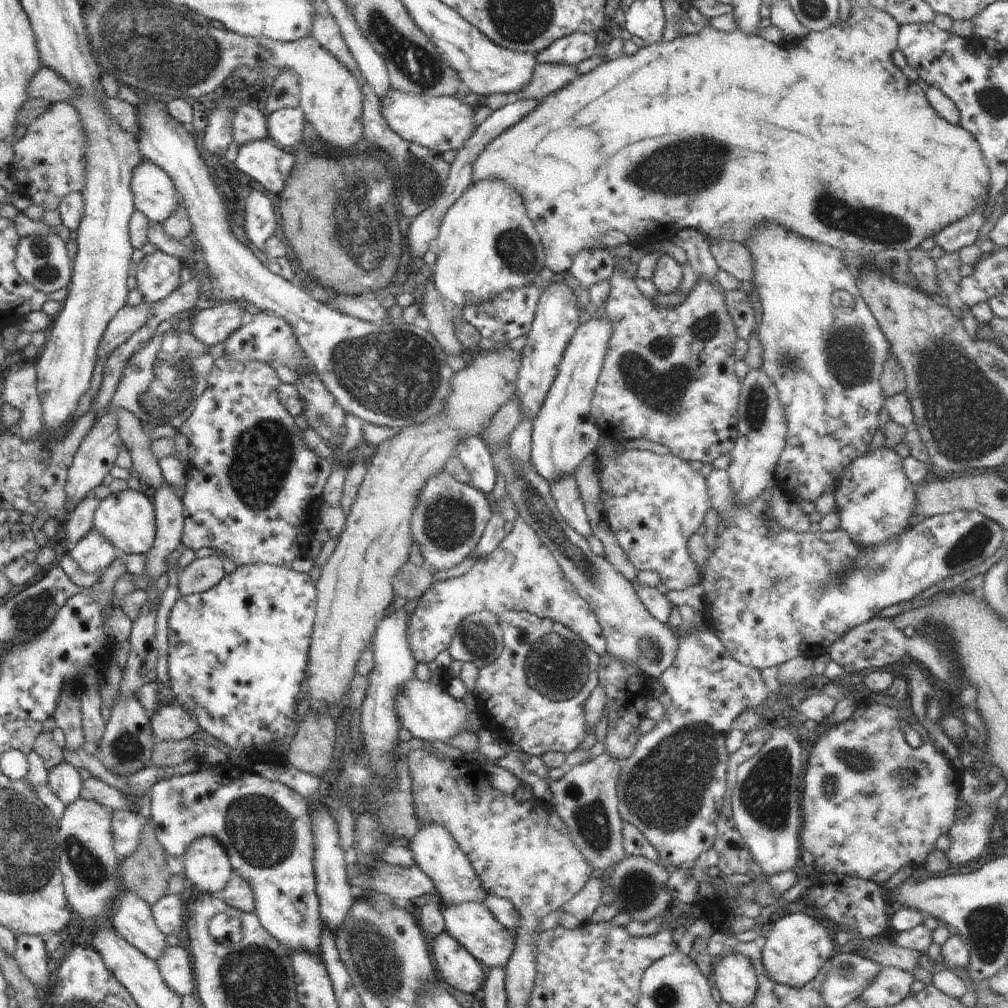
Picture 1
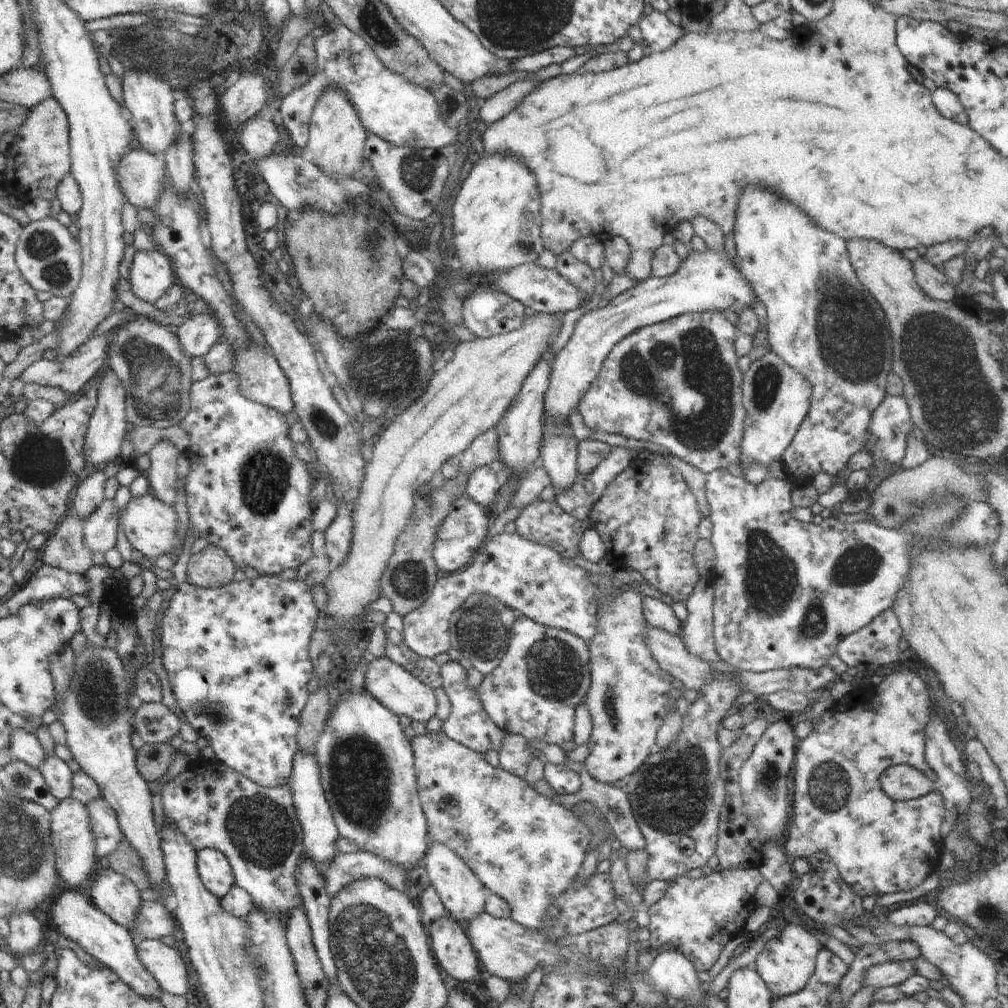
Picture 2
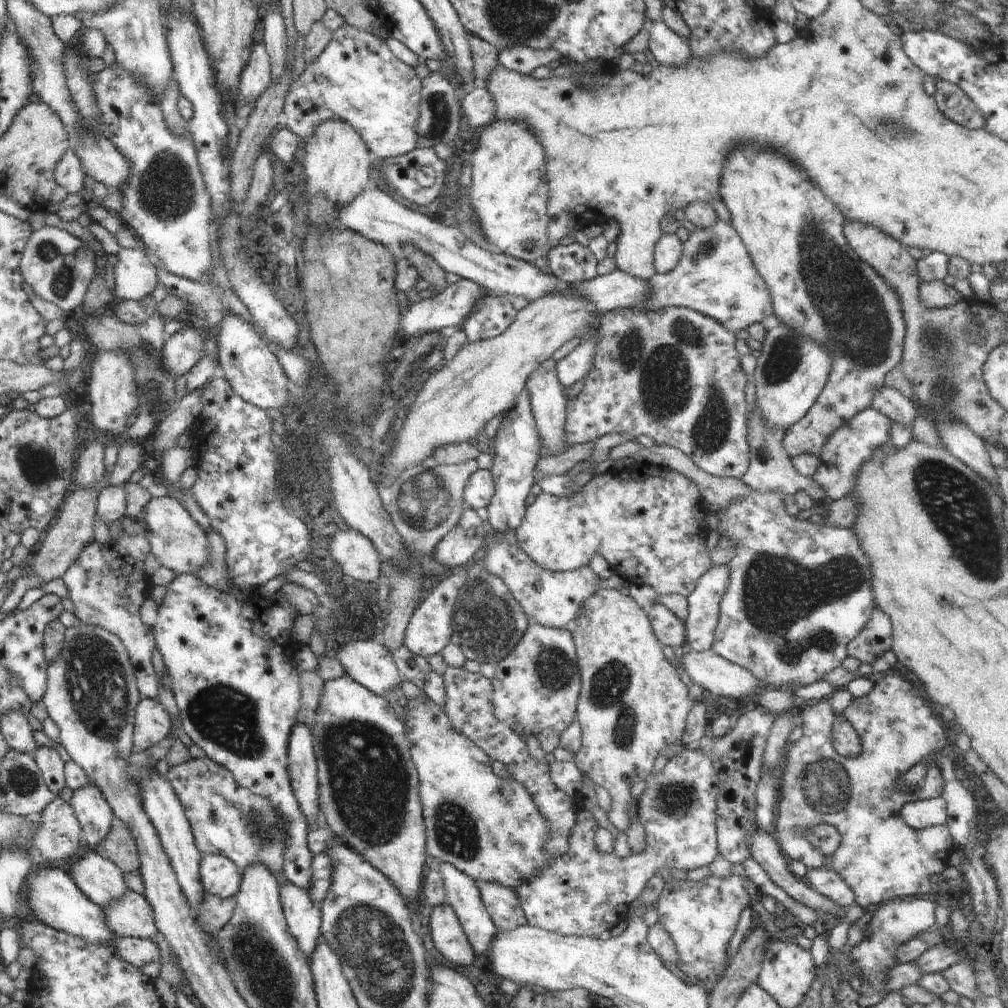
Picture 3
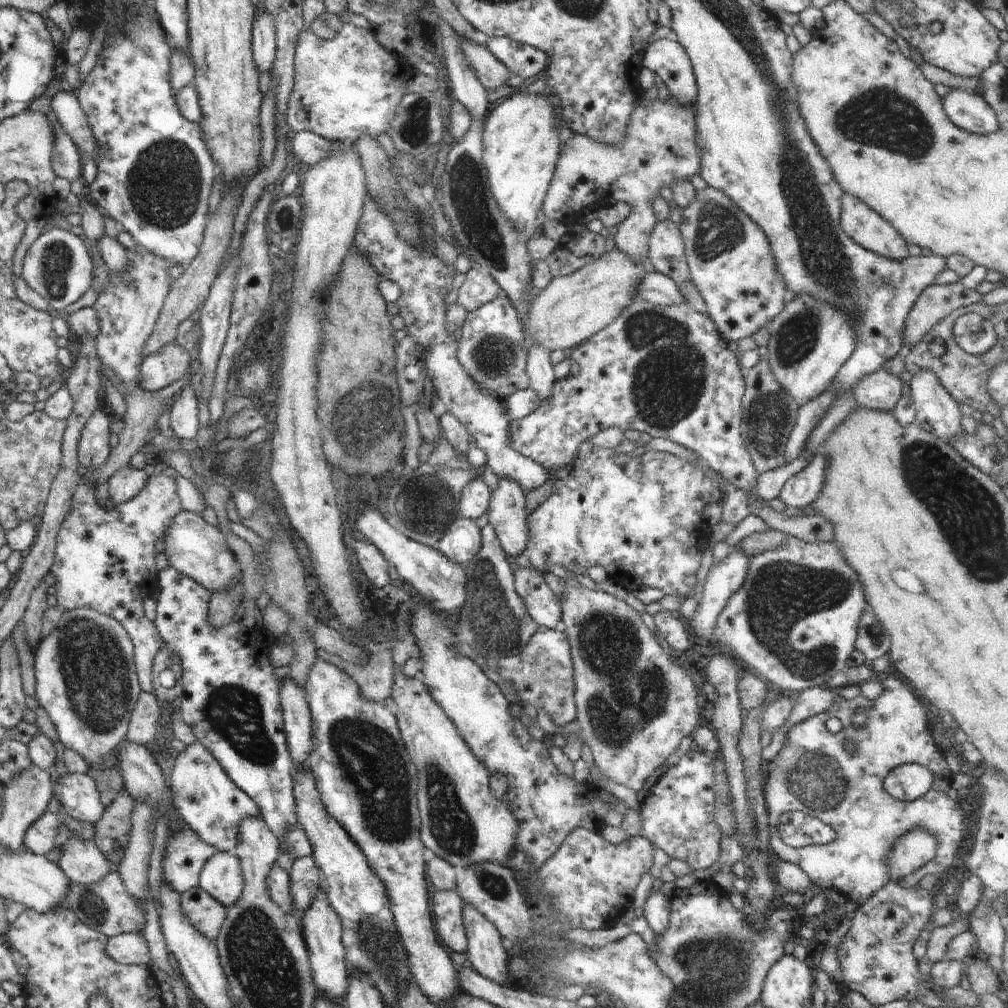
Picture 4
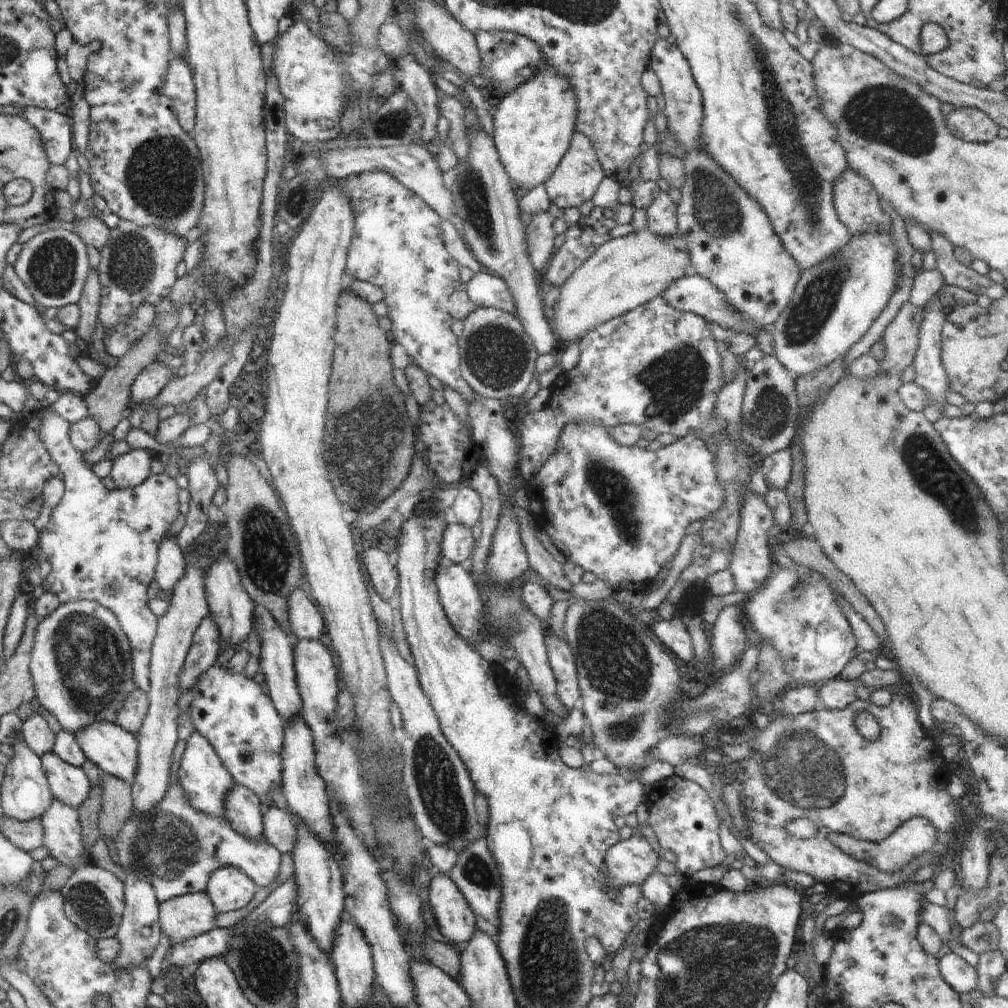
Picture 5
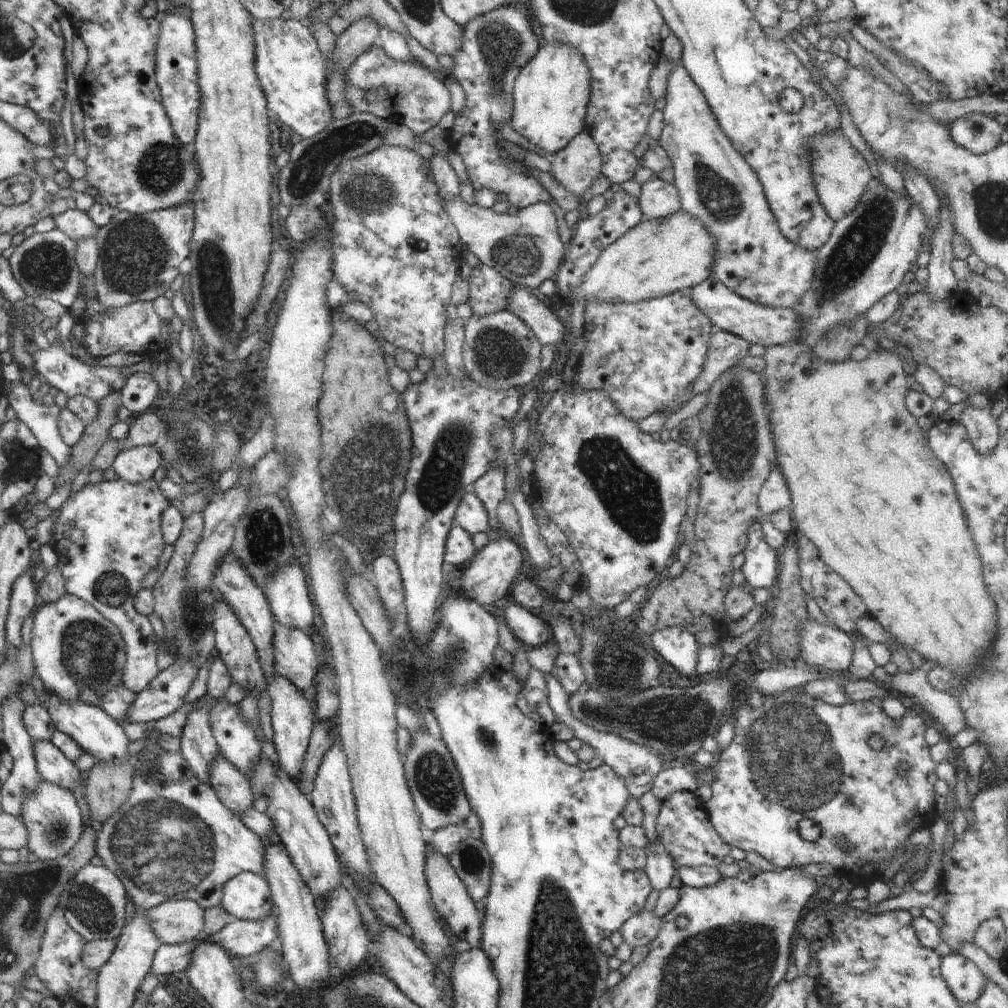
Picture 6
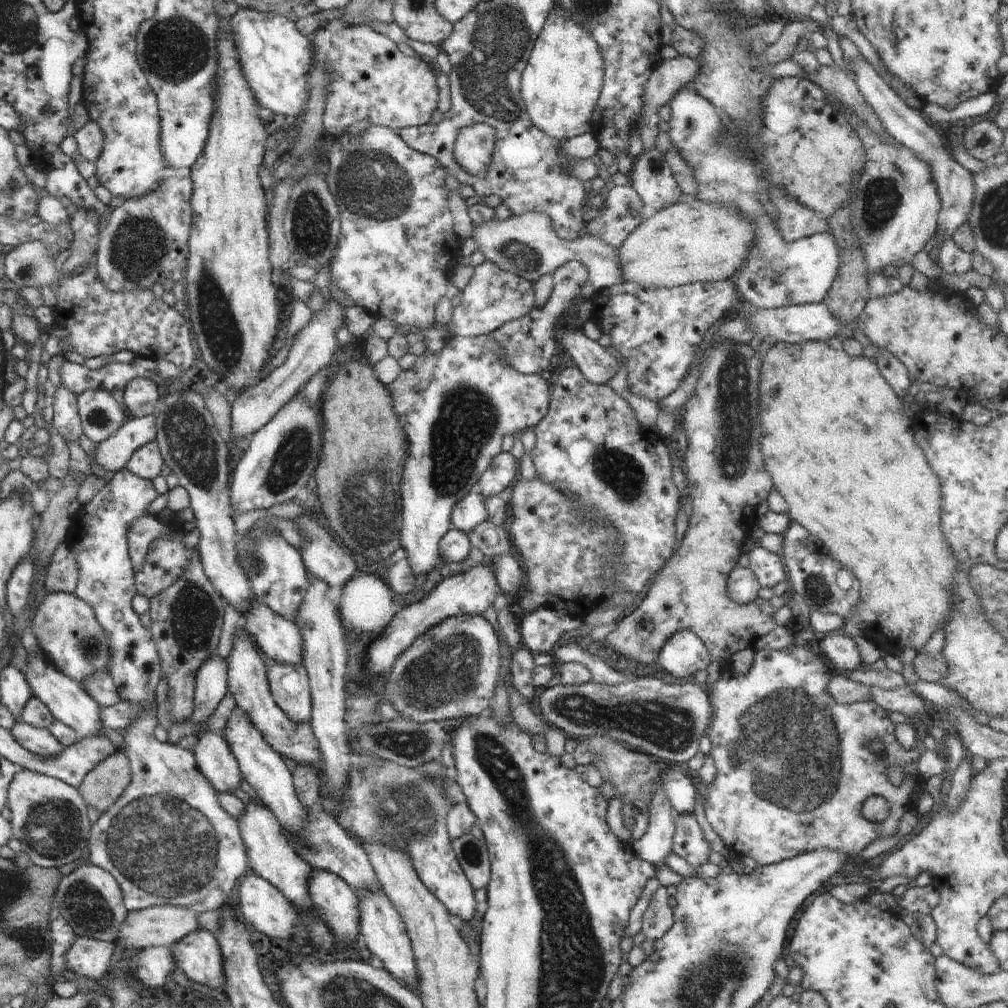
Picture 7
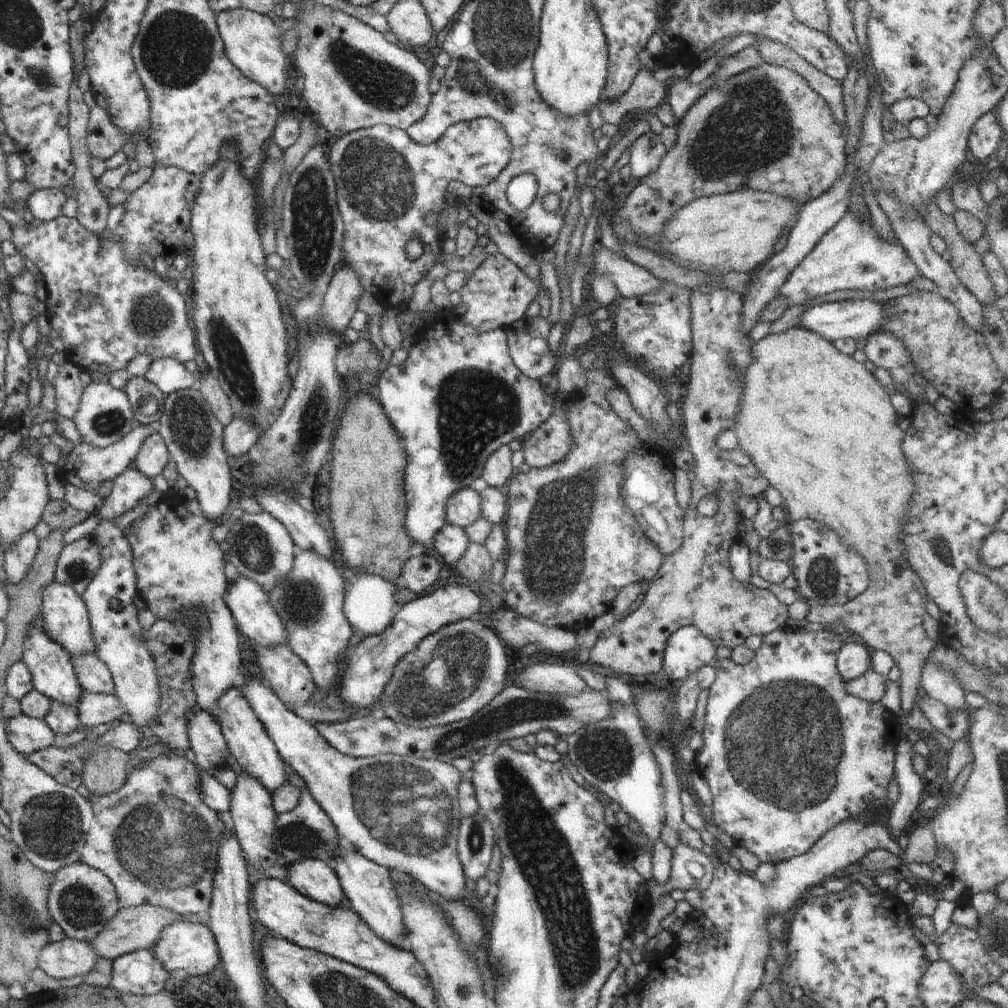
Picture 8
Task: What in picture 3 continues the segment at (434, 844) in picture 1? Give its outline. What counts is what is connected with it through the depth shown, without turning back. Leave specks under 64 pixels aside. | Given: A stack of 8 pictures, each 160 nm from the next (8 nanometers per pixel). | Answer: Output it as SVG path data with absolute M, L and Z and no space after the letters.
M440 861L438 868L445 884L445 893L447 896L446 903L454 909L454 912L462 925L462 930L468 937L475 956L484 959L484 963L487 963L490 945L494 935L497 933L497 928L492 922L488 911L485 909L475 880L472 880L467 874L456 870L456 868L448 863L442 863Z

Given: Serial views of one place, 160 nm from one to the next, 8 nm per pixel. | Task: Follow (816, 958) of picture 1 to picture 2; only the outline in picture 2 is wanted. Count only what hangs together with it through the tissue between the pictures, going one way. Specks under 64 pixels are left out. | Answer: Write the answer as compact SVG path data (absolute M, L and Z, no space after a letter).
M786 925L778 938L772 938L765 945L764 951L759 953L753 965L754 970L766 983L771 995L775 998L799 993L807 987L808 981L815 969L815 960L822 945L812 933L803 927Z

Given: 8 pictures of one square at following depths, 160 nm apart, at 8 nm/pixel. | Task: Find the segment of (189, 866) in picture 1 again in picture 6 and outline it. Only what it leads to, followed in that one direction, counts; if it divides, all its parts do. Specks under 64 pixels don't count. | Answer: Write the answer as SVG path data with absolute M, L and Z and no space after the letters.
M250 871L225 881L220 906L241 921L263 921L276 912L269 884Z

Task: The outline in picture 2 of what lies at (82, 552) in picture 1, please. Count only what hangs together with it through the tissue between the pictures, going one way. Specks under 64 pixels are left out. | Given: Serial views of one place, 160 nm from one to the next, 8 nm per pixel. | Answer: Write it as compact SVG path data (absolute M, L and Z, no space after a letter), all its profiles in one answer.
M104 499L89 517L83 520L85 545L93 552L110 550L116 546L119 528L119 508L115 500Z

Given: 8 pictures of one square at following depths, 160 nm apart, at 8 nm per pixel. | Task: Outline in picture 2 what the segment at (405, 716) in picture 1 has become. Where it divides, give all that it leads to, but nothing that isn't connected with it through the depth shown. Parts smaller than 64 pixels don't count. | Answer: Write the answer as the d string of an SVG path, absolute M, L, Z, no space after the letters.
M386 655L380 658L374 657L368 664L365 664L364 676L364 690L399 717L402 715L414 722L416 720L424 722L424 720L428 721L433 716L436 716L437 702L434 690L420 682L418 678L412 676L403 666L396 664Z

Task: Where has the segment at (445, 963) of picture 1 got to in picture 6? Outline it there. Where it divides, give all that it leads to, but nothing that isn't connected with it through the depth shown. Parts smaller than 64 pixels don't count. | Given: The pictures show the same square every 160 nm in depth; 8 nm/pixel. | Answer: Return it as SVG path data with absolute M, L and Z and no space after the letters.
M427 846L426 852L425 877L438 915L448 923L448 926L450 926L458 938L466 940L471 946L476 946L478 941L481 940L483 933L483 921L478 914L478 909L474 905L475 902L468 894L463 882L458 878L449 859L430 846Z

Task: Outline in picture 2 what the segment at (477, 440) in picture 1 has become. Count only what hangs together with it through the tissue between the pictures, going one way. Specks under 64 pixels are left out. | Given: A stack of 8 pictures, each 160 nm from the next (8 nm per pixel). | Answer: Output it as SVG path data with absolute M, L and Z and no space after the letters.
M484 465L470 475L465 492L472 501L486 508L494 504L502 485L500 481L500 476Z

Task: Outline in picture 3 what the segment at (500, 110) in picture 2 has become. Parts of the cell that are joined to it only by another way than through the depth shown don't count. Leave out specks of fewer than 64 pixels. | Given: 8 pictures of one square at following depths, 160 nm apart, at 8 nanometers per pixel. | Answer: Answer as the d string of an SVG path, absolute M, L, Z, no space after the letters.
M478 85L476 89L466 92L459 105L462 116L466 116L466 122L472 128L487 127L496 118L495 102L484 85Z

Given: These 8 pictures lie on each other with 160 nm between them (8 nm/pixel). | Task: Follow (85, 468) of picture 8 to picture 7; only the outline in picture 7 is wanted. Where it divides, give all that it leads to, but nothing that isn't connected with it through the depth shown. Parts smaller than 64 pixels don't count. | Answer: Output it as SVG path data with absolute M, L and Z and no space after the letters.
M154 414L131 417L110 438L96 444L88 462L106 471L118 472L127 465L136 449L156 440L156 431Z

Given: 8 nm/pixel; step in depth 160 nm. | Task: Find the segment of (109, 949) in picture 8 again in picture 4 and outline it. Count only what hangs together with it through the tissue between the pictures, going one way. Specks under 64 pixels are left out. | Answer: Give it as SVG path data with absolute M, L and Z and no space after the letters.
M199 886L184 891L179 899L181 911L190 924L214 941L225 924L227 908Z

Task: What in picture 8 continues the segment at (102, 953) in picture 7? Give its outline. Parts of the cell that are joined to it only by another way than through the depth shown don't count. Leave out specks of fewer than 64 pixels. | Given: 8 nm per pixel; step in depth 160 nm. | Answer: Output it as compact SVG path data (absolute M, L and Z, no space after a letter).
M64 937L58 942L46 943L40 949L37 966L52 978L70 978L87 974L93 969L97 958L89 942Z

